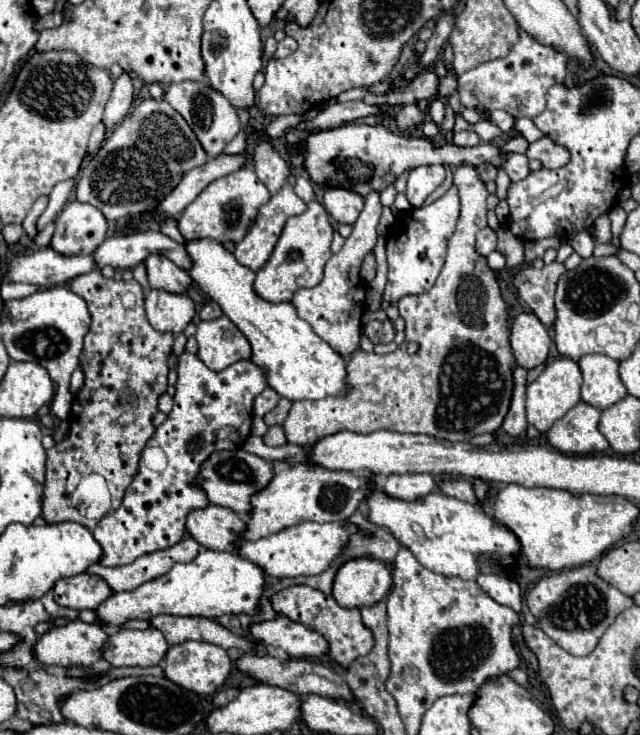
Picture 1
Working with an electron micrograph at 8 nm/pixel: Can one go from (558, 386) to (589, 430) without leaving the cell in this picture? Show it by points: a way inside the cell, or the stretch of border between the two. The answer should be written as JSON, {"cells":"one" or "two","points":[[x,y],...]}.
{"cells":"two","points":[[544,435],[557,420],[563,418],[573,406],[576,406],[581,401]]}

